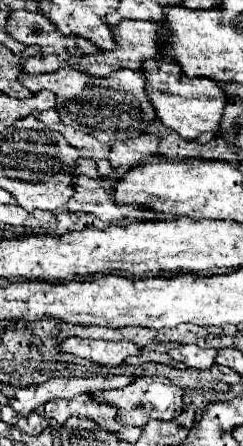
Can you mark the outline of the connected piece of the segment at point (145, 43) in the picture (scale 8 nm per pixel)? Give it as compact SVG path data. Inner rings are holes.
M121 20L117 26L113 26L113 40L117 44L115 50L101 50L97 54L91 54L91 56L97 56L99 60L103 60L105 64L111 64L111 66L119 66L121 70L123 68L129 68L129 70L135 70L139 72L139 66L147 60L147 58L155 58L157 56L157 34L159 30L163 28L163 24L155 24L155 22L135 22L135 20Z

